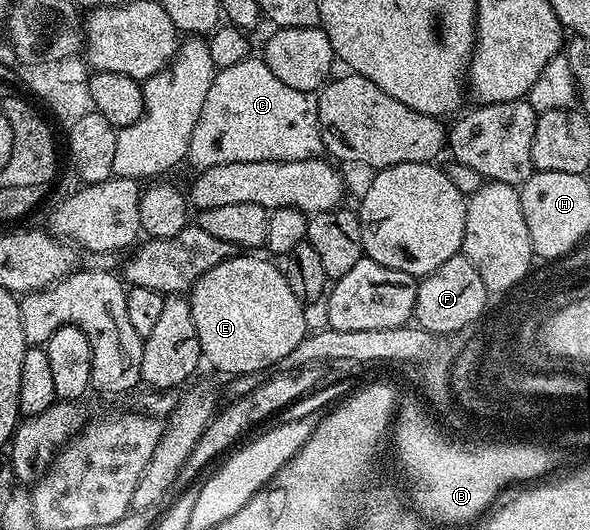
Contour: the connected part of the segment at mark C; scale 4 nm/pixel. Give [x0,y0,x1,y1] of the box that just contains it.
[187,56,321,171]

